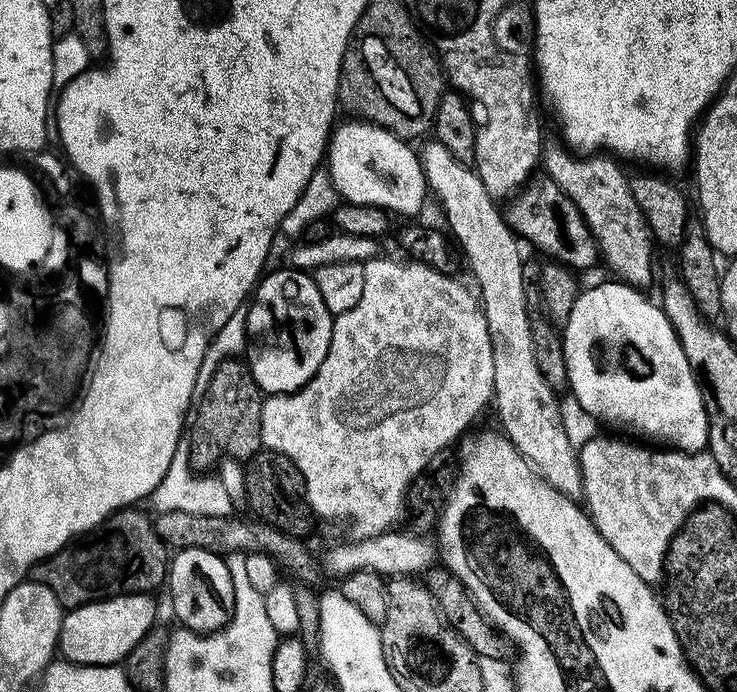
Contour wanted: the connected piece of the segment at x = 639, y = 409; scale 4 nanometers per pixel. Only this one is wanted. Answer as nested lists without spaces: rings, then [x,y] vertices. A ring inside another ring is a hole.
[[[605,282],[583,289],[570,310],[568,320],[562,325],[571,395],[582,402],[584,409],[597,421],[604,423],[605,420],[608,424],[629,428],[640,436],[649,436],[652,439],[649,441],[659,442],[672,450],[705,451],[708,447],[708,415],[696,375],[676,331],[659,303],[651,304],[643,296],[645,293],[631,284],[615,283]]]

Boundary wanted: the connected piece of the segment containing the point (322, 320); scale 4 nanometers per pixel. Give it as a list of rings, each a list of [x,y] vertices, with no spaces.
[[[314,286],[308,288],[260,288],[256,292],[256,301],[248,307],[248,335],[250,344],[256,347],[256,353],[250,359],[252,377],[260,387],[261,393],[273,396],[286,396],[289,392],[297,392],[306,387],[310,378],[322,366],[326,358],[326,350],[332,337],[332,321],[330,310],[326,310],[326,302],[322,302],[322,294]]]

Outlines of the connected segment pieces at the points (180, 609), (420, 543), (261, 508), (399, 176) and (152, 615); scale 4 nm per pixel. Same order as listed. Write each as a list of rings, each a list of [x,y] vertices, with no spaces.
[[[197,548],[179,549],[171,557],[168,566],[167,588],[172,595],[173,614],[184,623],[181,625],[189,632],[218,632],[232,619],[234,586],[228,561],[223,556]]]
[[[389,530],[365,540],[356,538],[353,544],[338,544],[326,549],[322,557],[323,571],[335,578],[343,578],[355,572],[376,572],[385,578],[412,578],[437,567],[438,544],[435,539],[427,540],[408,530],[396,531],[400,530]]]
[[[261,450],[247,461],[244,472],[249,509],[256,511],[260,515],[257,517],[265,524],[271,524],[283,532],[304,534],[310,521],[310,509],[304,498],[304,479],[298,466],[282,454]]]
[[[348,118],[345,124],[333,127],[326,149],[326,171],[340,191],[341,201],[387,208],[397,217],[416,218],[424,199],[430,196],[430,189],[421,157],[415,151],[412,153],[412,147],[377,124]]]
[[[136,592],[132,596],[114,596],[110,600],[96,600],[63,613],[60,621],[60,643],[58,652],[67,663],[85,666],[116,666],[124,661],[138,646],[138,642],[157,623],[156,604],[151,595]]]

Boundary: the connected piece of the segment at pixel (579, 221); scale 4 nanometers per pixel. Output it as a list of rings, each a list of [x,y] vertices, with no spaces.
[[[536,174],[507,201],[506,219],[521,241],[529,240],[549,261],[572,270],[597,267],[600,248],[578,206],[567,197],[548,175]]]

